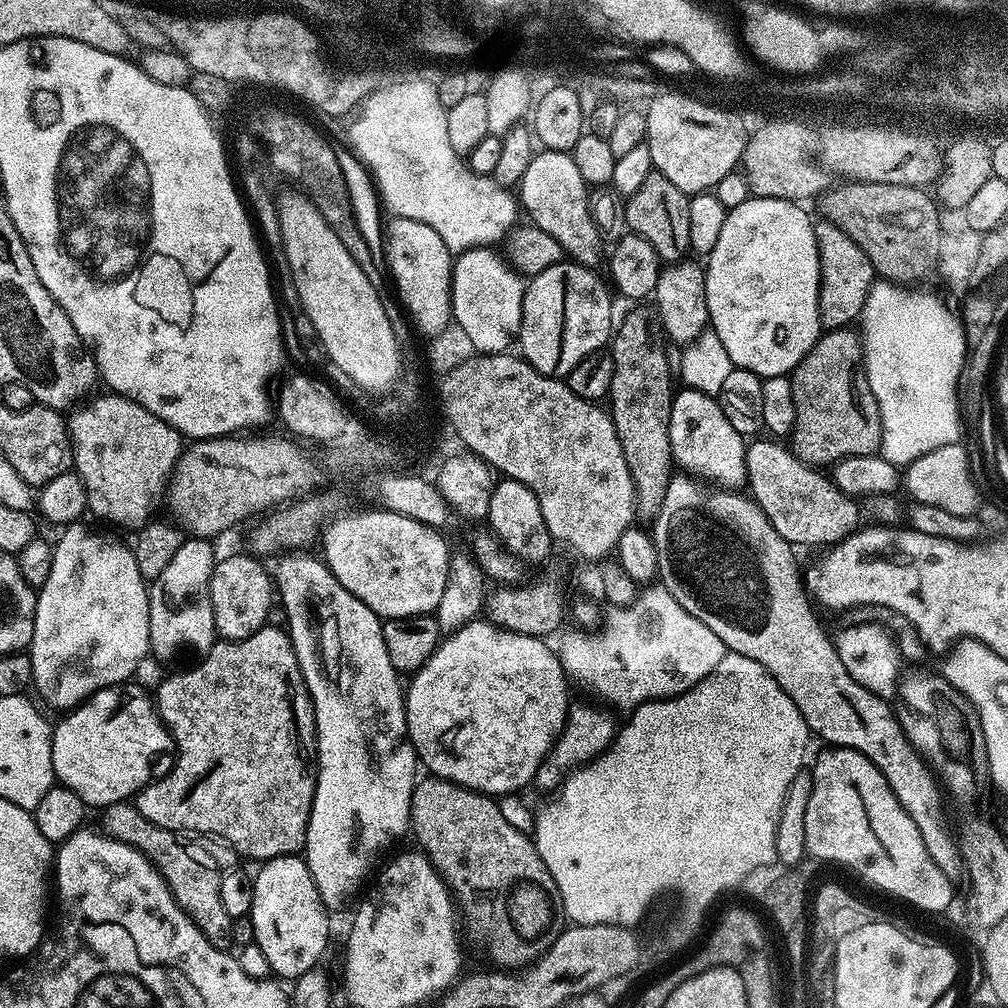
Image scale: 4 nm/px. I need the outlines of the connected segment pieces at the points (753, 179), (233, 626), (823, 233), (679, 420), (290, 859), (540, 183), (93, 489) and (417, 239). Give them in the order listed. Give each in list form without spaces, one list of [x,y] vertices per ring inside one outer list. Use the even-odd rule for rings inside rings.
[[[774,124],[748,136],[740,168],[749,193],[754,198],[770,197],[775,200],[802,202],[812,196],[817,197],[828,184],[825,174],[812,160],[809,155],[800,156],[798,128],[794,124]]]
[[[255,555],[228,556],[217,559],[212,577],[210,578],[210,598],[214,610],[214,622],[217,633],[225,640],[245,640],[250,638],[259,628],[268,624],[268,615],[274,605],[274,580],[270,572],[263,568],[261,561]]]
[[[817,219],[814,227],[817,258],[820,260],[820,292],[817,294],[820,327],[824,330],[846,328],[859,317],[864,308],[868,291],[874,283],[874,269],[858,242],[854,242],[828,220]]]
[[[685,386],[673,395],[670,446],[675,467],[697,481],[707,482],[720,490],[740,490],[745,487],[746,440],[738,434],[738,430],[734,430],[734,426],[730,426],[726,414],[722,414],[722,406],[717,397]]]
[[[299,855],[276,856],[273,860],[263,861],[259,868],[260,873],[255,873],[252,881],[254,902],[250,915],[254,922],[254,934],[256,935],[254,943],[260,947],[262,954],[266,954],[266,962],[270,962],[273,973],[285,981],[292,982],[321,963],[320,959],[323,958],[324,951],[328,948],[330,912],[325,908],[318,894],[318,886],[314,886],[314,878],[308,869],[307,860]]]
[[[540,150],[533,155],[530,166],[526,166],[526,174],[518,185],[518,200],[523,211],[525,208],[532,215],[531,223],[554,238],[564,254],[585,268],[595,269],[602,241],[592,217],[593,205],[588,192],[589,185],[578,174],[578,166],[574,166],[569,153]]]
[[[119,394],[110,395],[113,396],[97,395],[88,402],[90,404],[85,403],[77,407],[71,413],[72,420],[70,416],[67,421],[68,435],[72,438],[74,471],[84,480],[88,491],[89,513],[93,512],[94,515],[101,516],[112,524],[121,524],[124,528],[139,530],[149,523],[151,516],[148,515],[152,512],[152,503],[159,496],[161,499],[186,444],[178,430],[162,422],[162,418],[150,414],[150,410],[143,408],[136,399],[127,400],[125,396]]]
[[[396,218],[391,221],[393,224],[386,228],[386,268],[392,271],[392,276],[396,279],[396,292],[400,295],[400,300],[404,303],[404,308],[408,311],[410,319],[416,323],[416,328],[420,332],[425,332],[428,338],[439,336],[445,331],[447,324],[453,323],[452,318],[452,266],[454,254],[422,222],[414,222],[410,218]]]

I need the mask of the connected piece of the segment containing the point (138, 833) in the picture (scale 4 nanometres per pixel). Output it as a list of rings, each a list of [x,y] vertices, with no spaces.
[[[135,803],[110,804],[103,809],[99,827],[103,835],[111,836],[113,840],[121,840],[131,848],[137,848],[160,872],[160,877],[176,899],[176,904],[202,930],[204,937],[210,943],[224,946],[229,943],[232,935],[232,920],[222,910],[222,894],[218,890],[222,886],[224,868],[218,857],[212,853],[212,848],[203,839],[192,834],[171,832],[162,826],[154,826],[136,809]]]

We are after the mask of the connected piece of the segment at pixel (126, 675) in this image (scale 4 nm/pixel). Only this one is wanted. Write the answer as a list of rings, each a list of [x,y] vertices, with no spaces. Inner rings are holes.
[[[84,522],[69,524],[61,532],[64,533],[60,541],[55,541],[52,550],[54,566],[50,566],[50,578],[46,578],[46,586],[38,589],[30,655],[35,691],[40,691],[41,698],[50,707],[71,710],[98,690],[131,681],[144,655],[149,655],[149,585],[142,578],[127,543],[124,545],[112,536],[103,536],[87,528]]]

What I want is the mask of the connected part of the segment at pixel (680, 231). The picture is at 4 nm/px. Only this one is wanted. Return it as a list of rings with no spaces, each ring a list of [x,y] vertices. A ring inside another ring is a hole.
[[[652,170],[638,190],[625,201],[627,229],[646,238],[654,246],[661,261],[679,261],[689,249],[689,199],[689,195],[678,189],[678,186],[674,186],[665,175]]]

